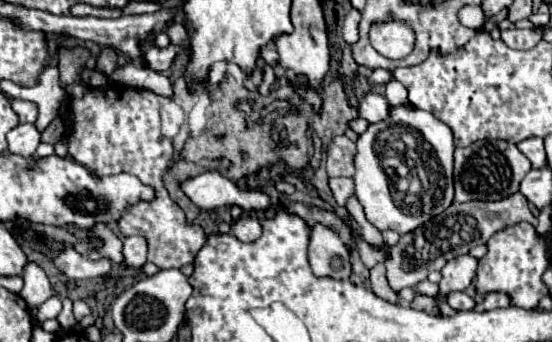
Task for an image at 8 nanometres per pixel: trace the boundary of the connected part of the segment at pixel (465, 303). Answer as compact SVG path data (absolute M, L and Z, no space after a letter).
M451 292L447 296L447 304L455 310L471 310L475 306L475 300L471 296L467 296L465 292Z

